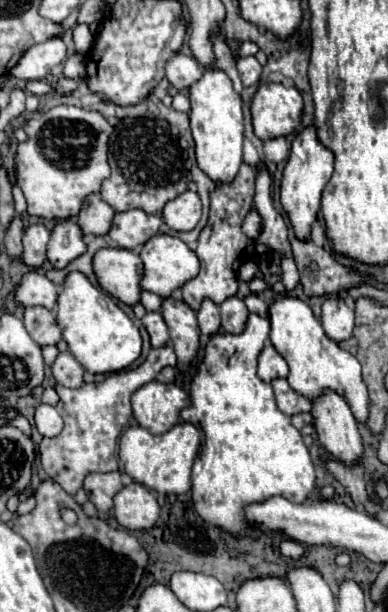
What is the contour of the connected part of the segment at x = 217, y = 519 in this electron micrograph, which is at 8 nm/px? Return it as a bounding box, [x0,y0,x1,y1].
[180,314,316,534]

